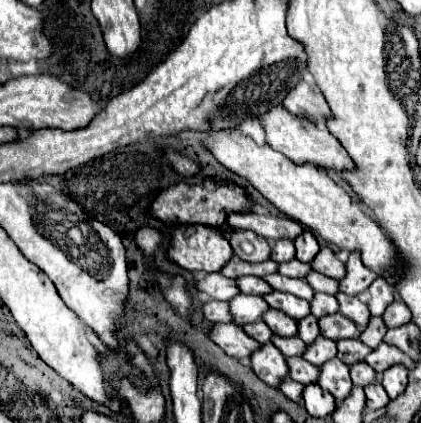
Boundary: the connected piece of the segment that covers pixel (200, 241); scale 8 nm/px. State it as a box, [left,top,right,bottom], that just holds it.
[167,224,233,272]

